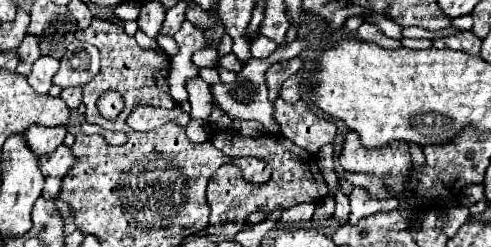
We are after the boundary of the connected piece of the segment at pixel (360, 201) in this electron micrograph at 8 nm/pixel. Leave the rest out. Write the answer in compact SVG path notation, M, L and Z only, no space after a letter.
M355 187L351 193L351 215L349 215L349 225L355 225L359 219L369 217L377 211L389 211L397 207L395 199L375 199L369 195L365 187Z

